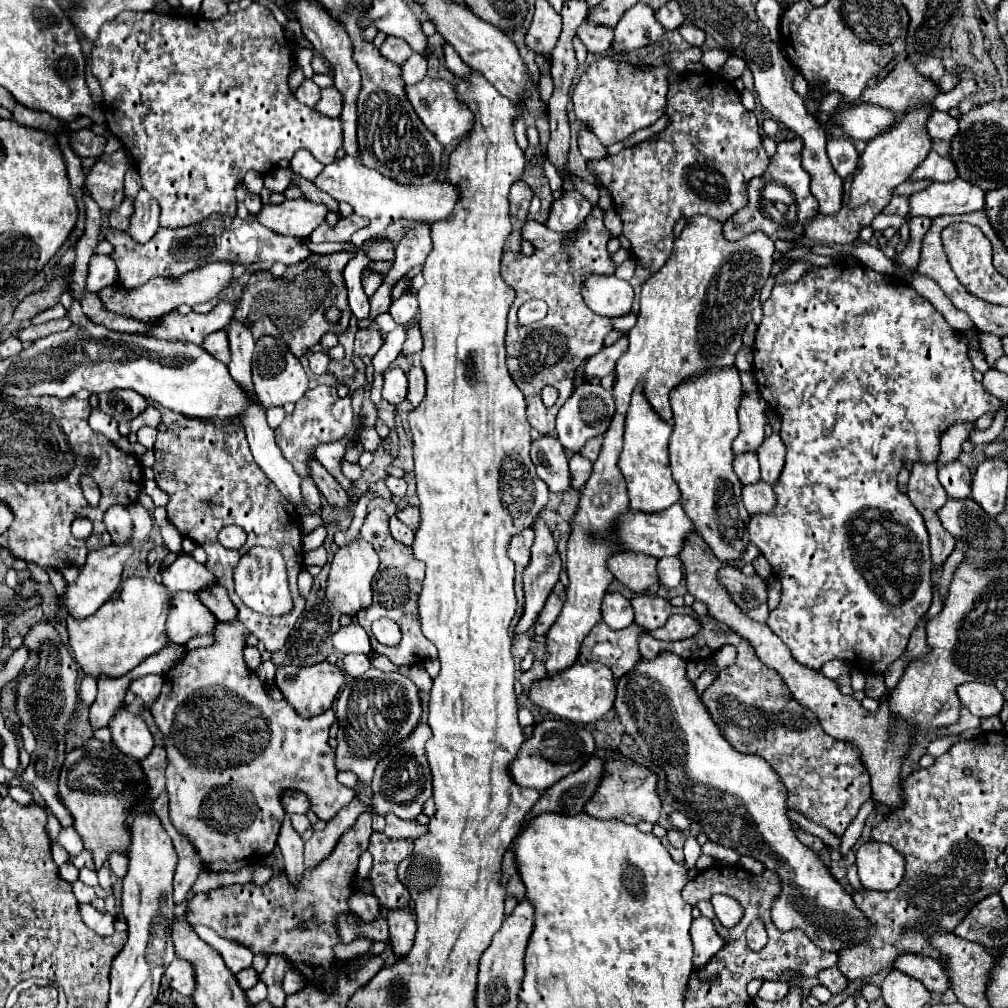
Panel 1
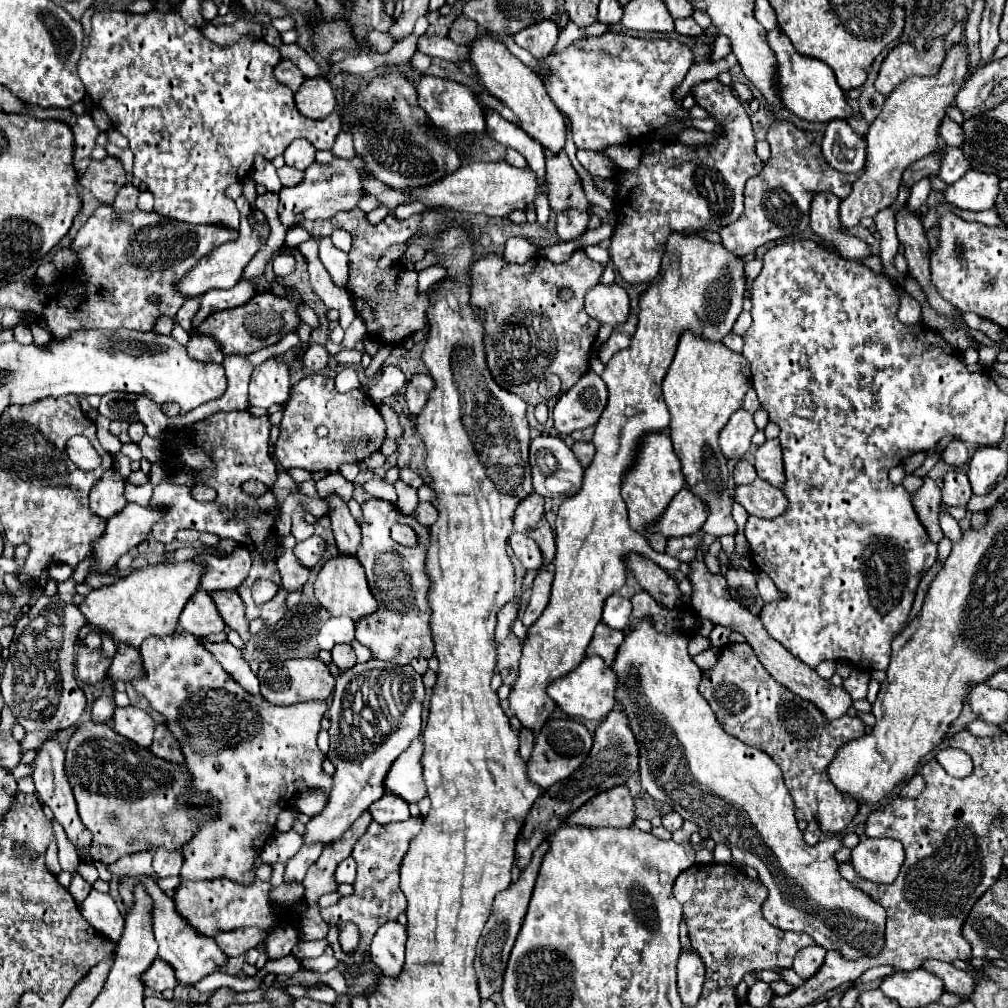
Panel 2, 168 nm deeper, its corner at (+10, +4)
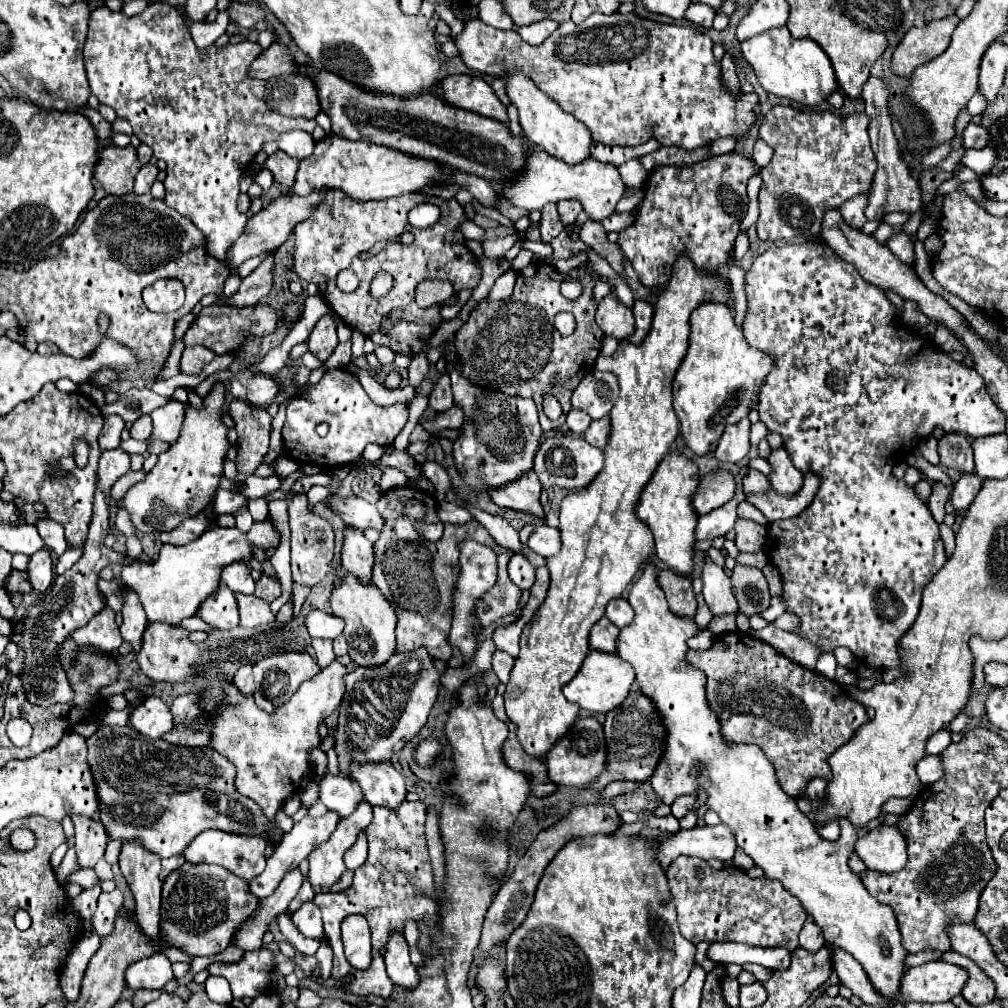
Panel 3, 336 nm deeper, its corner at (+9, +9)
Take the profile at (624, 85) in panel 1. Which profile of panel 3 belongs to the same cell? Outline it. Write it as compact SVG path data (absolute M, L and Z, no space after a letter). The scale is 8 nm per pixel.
M593 14L583 24L565 22L541 46L529 46L515 30L497 30L475 18L465 24L463 32L455 36L453 42L459 50L459 58L471 70L491 76L503 76L505 70L525 72L551 100L589 128L593 142L637 146L649 138L657 138L663 146L675 144L693 150L729 134L739 140L755 120L753 106L759 102L758 95L747 93L733 98L721 88L721 64L713 58L713 42L695 26L657 24L635 14Z

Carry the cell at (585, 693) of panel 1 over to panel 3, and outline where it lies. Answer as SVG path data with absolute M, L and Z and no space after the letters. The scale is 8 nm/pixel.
M589 650L577 676L563 686L563 694L569 702L573 702L579 708L585 708L589 712L611 712L613 708L621 706L621 702L627 698L633 680L635 680L633 666L627 664L625 660L621 660L617 654Z

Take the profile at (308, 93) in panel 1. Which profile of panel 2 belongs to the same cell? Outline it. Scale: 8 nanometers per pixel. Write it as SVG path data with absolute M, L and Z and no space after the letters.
M280 59L280 63L274 67L274 77L292 91L296 91L304 81L304 73L290 59Z

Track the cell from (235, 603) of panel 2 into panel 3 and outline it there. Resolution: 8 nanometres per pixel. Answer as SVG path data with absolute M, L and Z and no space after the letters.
M235 594L237 604L239 604L239 616L241 616L241 626L243 628L253 628L259 624L271 624L275 616L269 610L269 604L263 602L257 596L245 596L245 594Z

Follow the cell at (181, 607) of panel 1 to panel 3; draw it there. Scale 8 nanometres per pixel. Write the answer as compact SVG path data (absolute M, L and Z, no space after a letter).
M221 584L221 588L213 592L213 596L207 596L201 602L201 608L195 612L195 616L217 630L235 628L239 624L239 610L233 592L225 584Z

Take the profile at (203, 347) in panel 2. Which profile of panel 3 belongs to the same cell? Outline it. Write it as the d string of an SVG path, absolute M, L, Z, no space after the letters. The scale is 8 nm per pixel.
M201 346L185 348L185 352L181 356L181 370L185 374L199 374L213 358L215 358L215 354L209 352L207 348L201 348Z

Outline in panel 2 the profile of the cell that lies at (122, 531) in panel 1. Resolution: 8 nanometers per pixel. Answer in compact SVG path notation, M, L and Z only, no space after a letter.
M116 469L104 471L90 491L90 509L104 519L110 519L124 509L128 503L124 499L124 483L124 477Z

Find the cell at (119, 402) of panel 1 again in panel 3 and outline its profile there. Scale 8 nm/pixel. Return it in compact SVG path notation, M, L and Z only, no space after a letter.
M143 388L143 390L127 390L127 392L121 392L117 396L115 402L107 404L103 408L103 414L109 416L109 414L119 414L125 422L135 422L139 416L143 414L151 414L153 410L157 410L159 406L167 404L171 398L165 398L165 396L159 396L155 394L151 388Z

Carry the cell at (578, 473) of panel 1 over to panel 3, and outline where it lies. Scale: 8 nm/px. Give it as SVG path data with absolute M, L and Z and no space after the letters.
M609 416L605 418L599 418L599 420L593 420L589 430L583 434L583 438L593 444L595 448L605 448L607 444L607 438L609 438Z

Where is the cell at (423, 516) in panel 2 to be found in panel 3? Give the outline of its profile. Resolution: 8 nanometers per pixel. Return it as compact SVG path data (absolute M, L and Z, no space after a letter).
M439 502L437 516L439 516L441 522L453 522L453 524L463 524L463 522L473 518L465 508L451 504L451 502Z

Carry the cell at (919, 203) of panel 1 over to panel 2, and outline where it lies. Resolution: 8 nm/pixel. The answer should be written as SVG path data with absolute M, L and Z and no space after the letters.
M968 171L964 177L960 177L960 181L956 181L944 191L944 197L948 203L960 209L984 211L994 209L998 193L1000 193L998 175Z

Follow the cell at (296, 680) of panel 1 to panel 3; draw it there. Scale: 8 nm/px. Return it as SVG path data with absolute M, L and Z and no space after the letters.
M287 652L259 660L253 666L253 676L257 690L279 706L287 702L287 698L319 670L317 660L307 652Z

